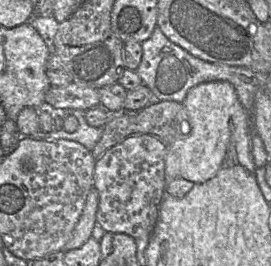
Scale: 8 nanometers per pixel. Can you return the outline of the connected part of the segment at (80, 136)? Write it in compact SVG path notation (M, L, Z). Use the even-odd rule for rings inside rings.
M64 109L66 115L74 115L78 120L78 128L74 132L67 132L64 129L42 132L38 130L31 137L40 140L53 141L56 139L66 139L81 143L90 152L96 146L102 136L101 127L90 126L85 118L85 111L82 109Z

